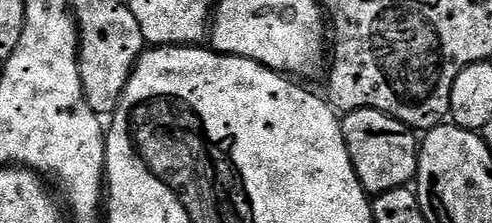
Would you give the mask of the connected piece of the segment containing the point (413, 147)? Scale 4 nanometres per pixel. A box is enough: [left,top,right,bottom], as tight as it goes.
[341,110,419,196]

